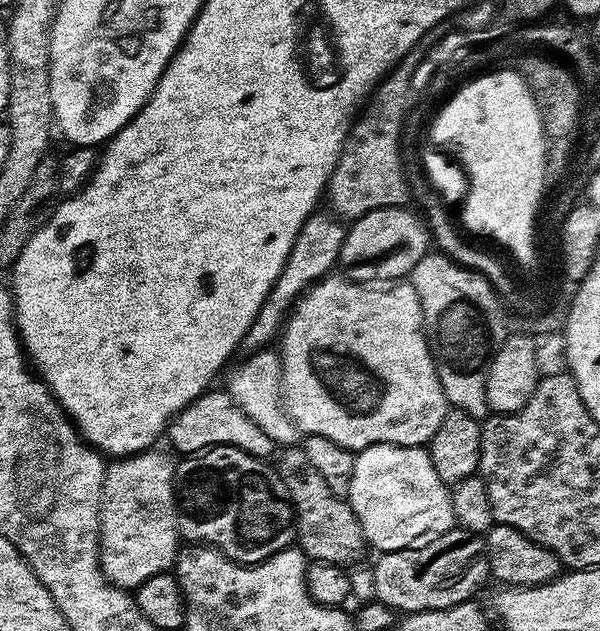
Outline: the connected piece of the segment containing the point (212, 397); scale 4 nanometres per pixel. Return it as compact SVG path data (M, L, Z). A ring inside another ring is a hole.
M208 389L207 393L193 399L172 418L165 431L166 441L171 441L172 448L179 456L200 454L212 446L232 446L249 452L254 458L270 459L277 450L275 443L265 436L265 432L261 432L261 428L257 428L257 424L253 424L253 420L249 420L249 416L245 416L245 412L241 412L241 408L227 395L226 389L215 389Z

